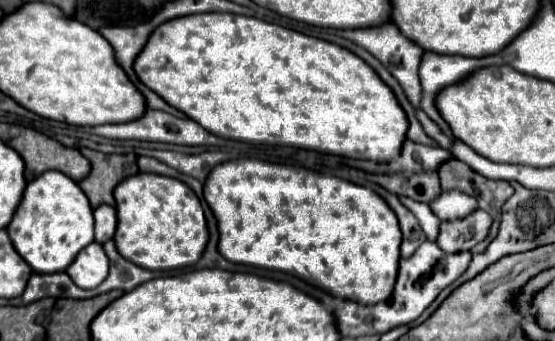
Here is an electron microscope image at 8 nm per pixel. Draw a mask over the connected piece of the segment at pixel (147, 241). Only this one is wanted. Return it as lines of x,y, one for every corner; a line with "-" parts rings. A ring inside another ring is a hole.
136,173
114,189
114,199
118,215
114,243
118,253
132,263
150,267
150,271
174,271
202,257
208,243
206,219
200,199
186,183
156,173

